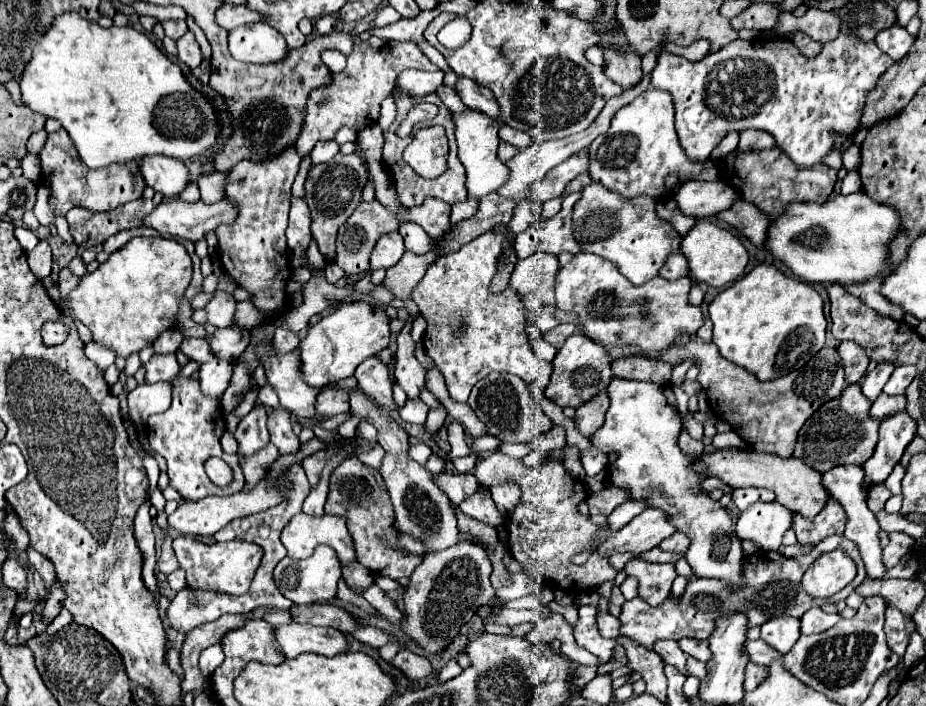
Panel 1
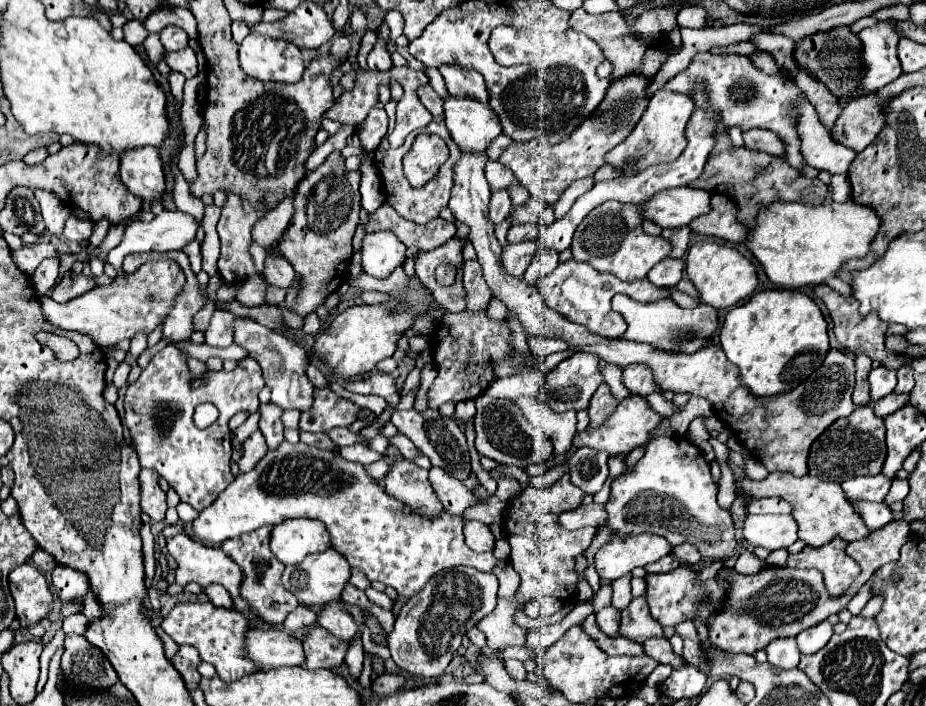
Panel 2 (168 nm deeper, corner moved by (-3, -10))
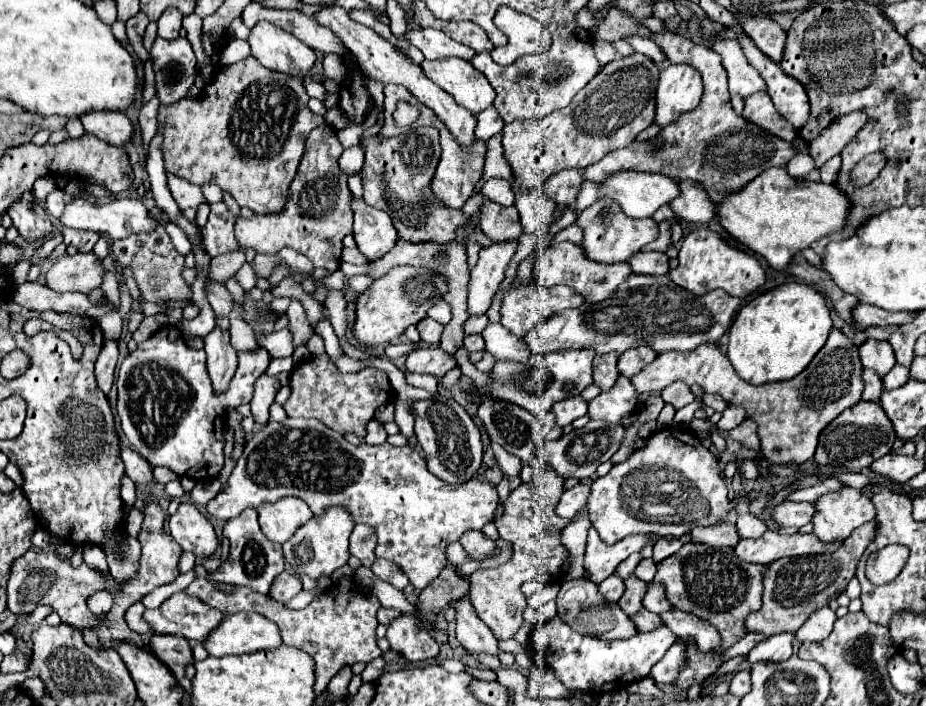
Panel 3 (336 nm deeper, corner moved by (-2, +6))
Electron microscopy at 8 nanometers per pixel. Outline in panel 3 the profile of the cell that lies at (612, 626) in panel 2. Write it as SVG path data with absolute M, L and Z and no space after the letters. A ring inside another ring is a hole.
M608 576L606 580L602 580L602 584L598 584L598 590L604 596L604 600L618 602L624 594L624 582L618 576Z

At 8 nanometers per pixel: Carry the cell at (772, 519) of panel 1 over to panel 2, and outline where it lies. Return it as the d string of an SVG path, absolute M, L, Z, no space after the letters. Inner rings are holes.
M753 516L745 520L743 536L749 544L761 546L767 550L789 548L797 540L797 522L793 516Z

